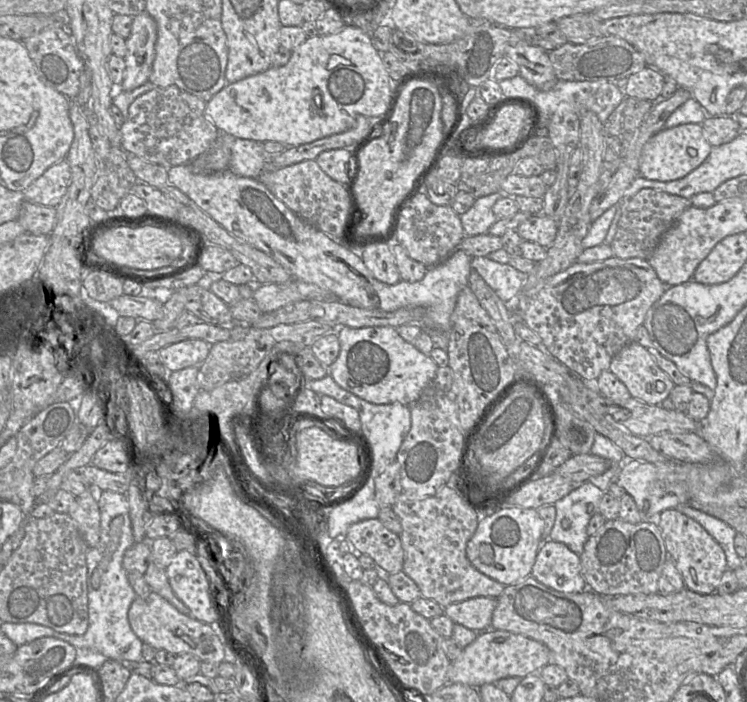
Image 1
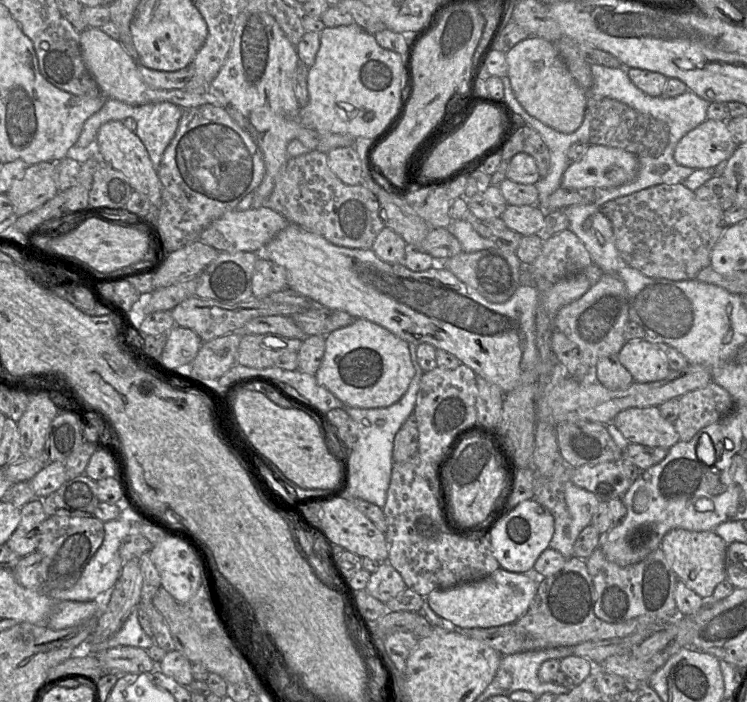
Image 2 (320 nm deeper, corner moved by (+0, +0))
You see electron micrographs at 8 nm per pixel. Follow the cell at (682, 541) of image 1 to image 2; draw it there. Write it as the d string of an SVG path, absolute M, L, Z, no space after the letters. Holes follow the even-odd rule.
M673 529L665 534L660 548L678 580L704 600L711 598L716 586L726 579L726 553L728 544L714 531Z

